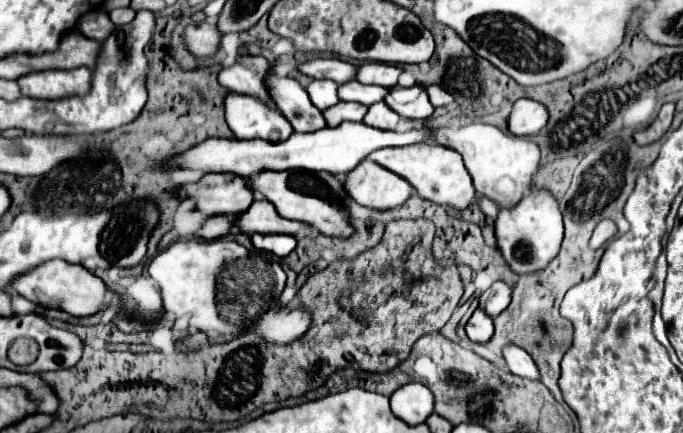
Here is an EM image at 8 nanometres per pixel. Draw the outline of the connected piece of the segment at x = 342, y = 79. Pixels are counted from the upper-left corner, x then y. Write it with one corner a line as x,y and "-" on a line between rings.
330,57
330,59
308,61
308,63
300,65
298,71
302,71
304,75
308,75
312,79
332,79
332,81
344,85
348,81
356,81
358,67
352,65
352,63
346,63
342,59

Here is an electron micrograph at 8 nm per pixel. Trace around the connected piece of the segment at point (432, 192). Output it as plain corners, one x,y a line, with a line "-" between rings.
416,143
408,147
386,147
372,151
368,155
370,161
382,165
384,169
400,175
406,179
424,199
434,201
438,205
452,205
456,209
466,209
476,201
476,189
472,185
472,179
468,177
468,171
464,169
460,153
454,149
448,149
440,143

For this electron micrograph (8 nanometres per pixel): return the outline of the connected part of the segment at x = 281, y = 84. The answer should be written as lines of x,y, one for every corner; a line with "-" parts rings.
270,71
268,89
274,103
278,105
282,115
286,115
296,133
310,133
326,127
324,115
312,105
306,89
298,81
290,77
276,77

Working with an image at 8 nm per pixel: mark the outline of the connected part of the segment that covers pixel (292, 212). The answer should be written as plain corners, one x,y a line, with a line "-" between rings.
290,169
290,171
260,171
256,177
250,179
250,187
274,203
276,211
282,217
304,221
316,227
320,233
328,237
352,237
356,229
350,225
350,213
346,207
348,193
344,183
332,173
316,173
304,169

